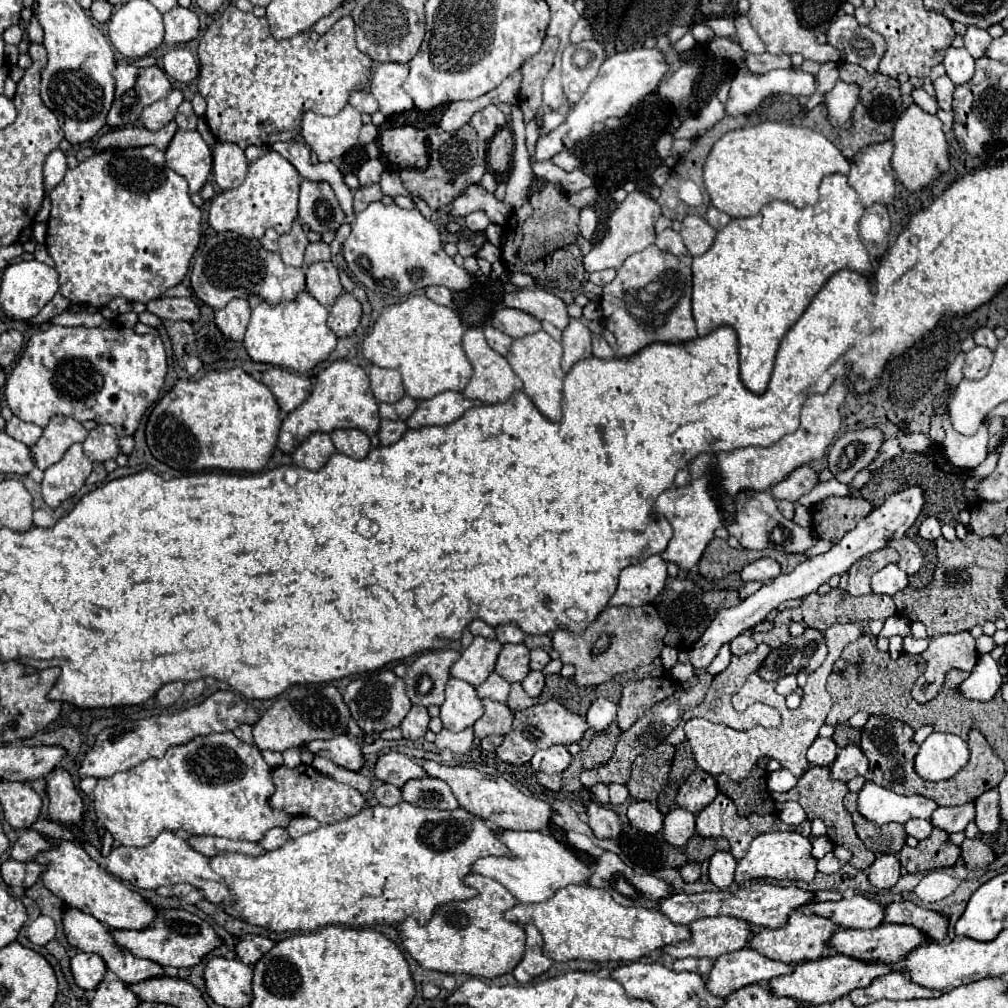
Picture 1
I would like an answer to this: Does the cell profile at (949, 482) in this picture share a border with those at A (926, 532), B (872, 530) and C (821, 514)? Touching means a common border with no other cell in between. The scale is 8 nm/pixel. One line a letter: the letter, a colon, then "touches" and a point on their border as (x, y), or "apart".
A: touches (936, 518)
B: touches (905, 488)
C: touches (866, 499)

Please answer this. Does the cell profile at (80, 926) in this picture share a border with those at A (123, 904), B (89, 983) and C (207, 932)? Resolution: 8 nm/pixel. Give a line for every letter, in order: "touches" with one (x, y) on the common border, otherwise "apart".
A: touches (91, 915)
B: touches (96, 954)
C: touches (132, 951)

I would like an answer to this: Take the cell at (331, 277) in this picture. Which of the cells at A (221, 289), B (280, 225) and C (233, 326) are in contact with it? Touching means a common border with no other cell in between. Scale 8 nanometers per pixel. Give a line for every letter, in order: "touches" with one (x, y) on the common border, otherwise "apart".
A: touches (305, 278)
B: apart
C: apart

